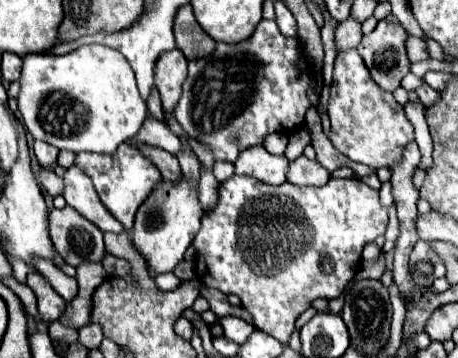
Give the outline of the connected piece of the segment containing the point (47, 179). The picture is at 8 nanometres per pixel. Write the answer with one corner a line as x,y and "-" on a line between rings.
42,169
37,180
51,196
59,196
63,190
63,180
59,176
55,176
55,172
47,172
47,170

